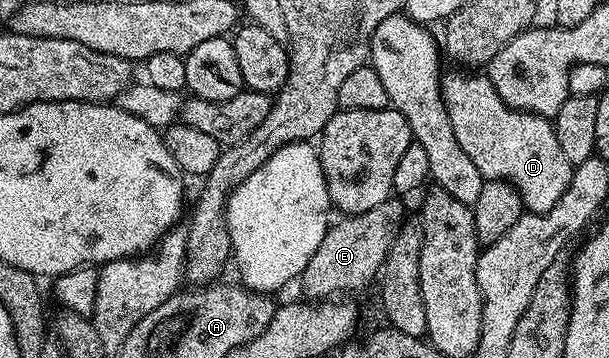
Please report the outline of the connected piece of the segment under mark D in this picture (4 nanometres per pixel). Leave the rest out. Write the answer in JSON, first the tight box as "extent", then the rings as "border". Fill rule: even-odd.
{"extent":[440,71,574,213],"border":[[[480,71],[445,72],[440,78],[444,114],[450,119],[458,147],[470,155],[481,177],[490,181],[509,181],[518,191],[525,210],[545,213],[562,199],[574,166],[558,143],[555,124],[542,115],[510,107],[494,91],[492,81]]]}

